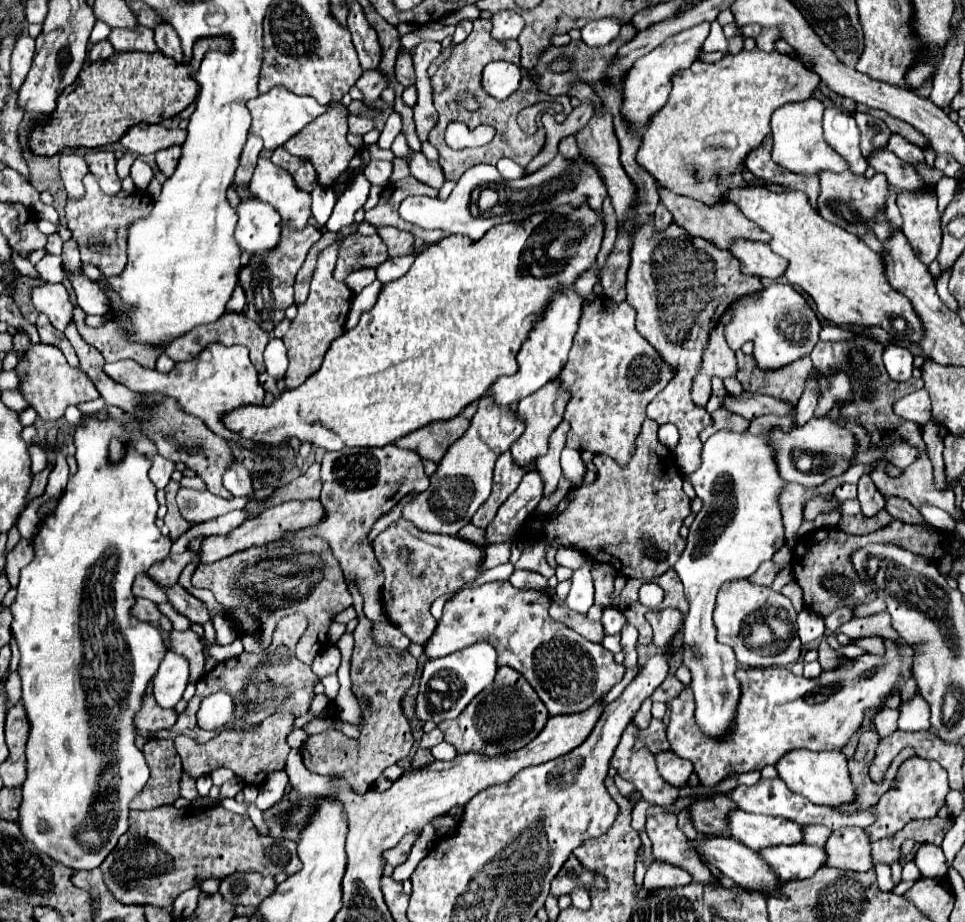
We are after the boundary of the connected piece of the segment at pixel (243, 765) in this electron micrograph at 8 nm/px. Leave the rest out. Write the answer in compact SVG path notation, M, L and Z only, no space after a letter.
M280 710L272 716L268 716L256 732L228 730L228 732L220 732L216 738L212 738L206 744L198 744L188 736L178 736L174 740L174 744L182 758L184 772L194 780L200 776L208 776L210 772L214 772L214 768L226 766L226 768L232 768L234 774L240 776L246 784L260 786L262 782L266 782L270 772L278 772L278 770L286 768L286 758L290 752L286 738L294 730L294 720L296 720L296 716L292 712Z

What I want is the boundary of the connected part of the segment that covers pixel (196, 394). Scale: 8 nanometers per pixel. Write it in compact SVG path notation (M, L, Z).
M212 344L202 354L198 354L192 362L176 364L176 368L168 374L142 368L134 360L118 360L118 362L112 362L112 364L104 364L104 372L112 380L124 384L126 388L130 388L134 392L146 392L146 394L160 392L164 396L176 398L188 414L198 416L214 434L230 440L230 442L236 442L238 446L242 446L246 450L256 452L258 448L266 448L264 444L256 444L248 438L240 438L240 434L228 432L228 428L222 422L222 416L232 412L234 408L264 402L266 392L258 382L258 370L250 362L246 346L230 346L228 348L228 346L222 346L222 344Z

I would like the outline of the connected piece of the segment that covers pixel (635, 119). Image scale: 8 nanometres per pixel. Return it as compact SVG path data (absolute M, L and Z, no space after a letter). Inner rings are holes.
M710 22L696 24L688 30L682 30L674 36L670 36L650 54L646 54L644 58L638 58L634 62L634 66L628 70L628 76L622 86L622 106L620 106L620 114L632 132L640 132L648 124L648 120L664 106L664 102L668 100L668 94L670 94L672 74L676 70L688 68L698 58L700 48L702 48L704 40L708 38L708 34L710 34Z

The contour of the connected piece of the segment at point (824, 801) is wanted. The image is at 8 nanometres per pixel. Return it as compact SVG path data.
M792 750L786 756L780 758L776 764L776 770L780 778L786 782L786 786L808 798L812 804L818 806L842 806L856 800L856 788L850 780L848 772L848 760L842 752L810 752L810 750Z

